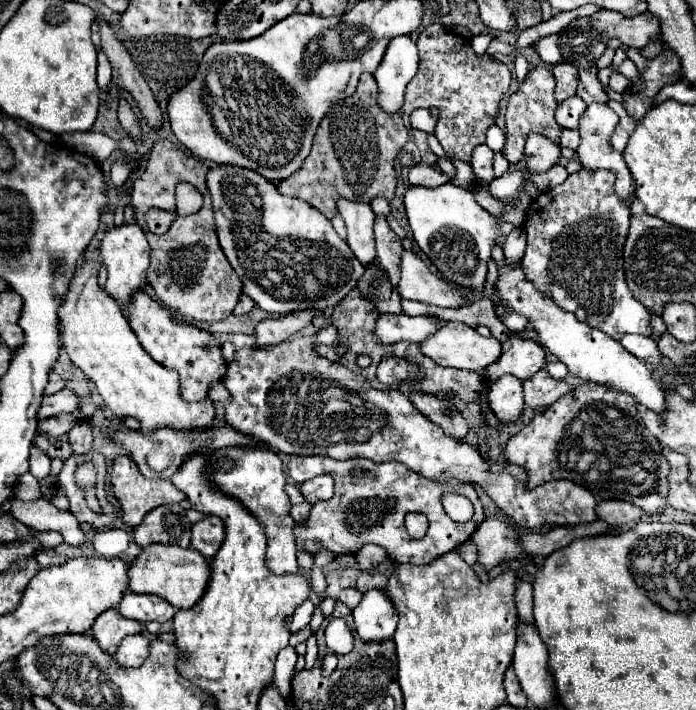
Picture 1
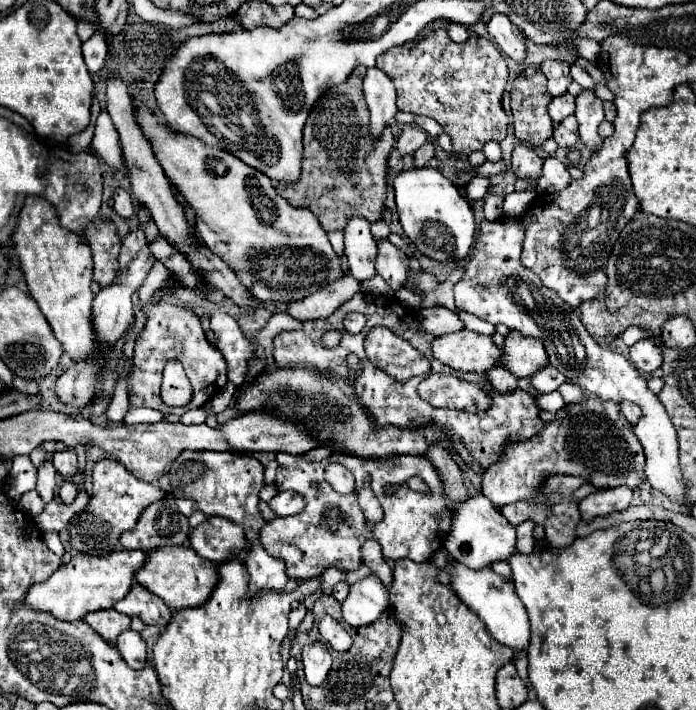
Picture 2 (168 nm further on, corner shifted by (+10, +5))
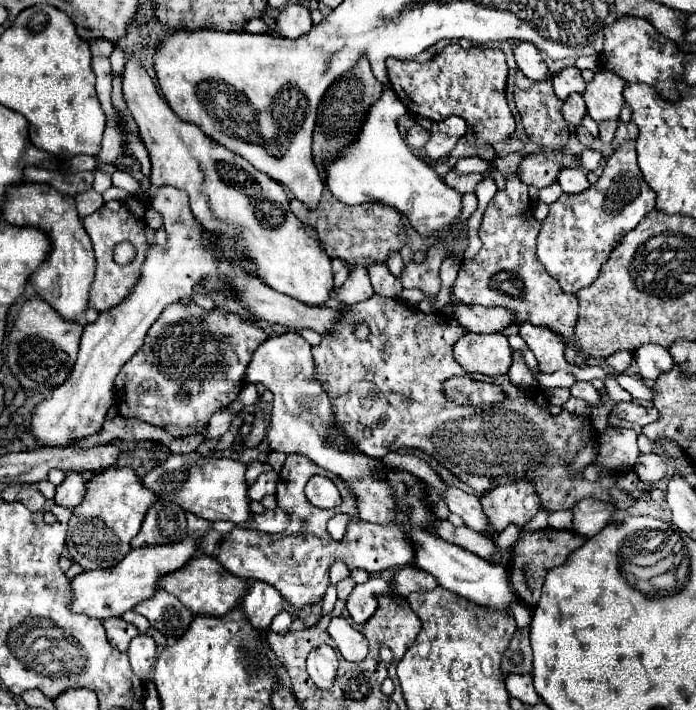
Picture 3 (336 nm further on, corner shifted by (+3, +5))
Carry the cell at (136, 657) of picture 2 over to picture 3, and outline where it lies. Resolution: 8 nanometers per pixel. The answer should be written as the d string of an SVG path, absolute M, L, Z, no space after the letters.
M147 633L137 635L135 639L131 639L129 651L127 651L129 659L131 659L131 667L135 671L137 677L141 679L149 679L153 665L157 661L157 645L155 639Z

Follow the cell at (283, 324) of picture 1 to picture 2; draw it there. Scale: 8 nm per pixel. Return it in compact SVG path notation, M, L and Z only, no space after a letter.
M344 275L344 279L328 283L328 287L316 291L314 295L308 295L296 303L288 303L286 313L298 321L324 319L332 315L344 303L344 299L350 299L356 291L360 291L360 281L356 281L352 275Z

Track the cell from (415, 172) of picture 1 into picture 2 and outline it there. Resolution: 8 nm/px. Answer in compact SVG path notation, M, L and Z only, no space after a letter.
M426 141L416 153L414 153L414 167L426 167L428 161L434 157L434 145L430 141Z

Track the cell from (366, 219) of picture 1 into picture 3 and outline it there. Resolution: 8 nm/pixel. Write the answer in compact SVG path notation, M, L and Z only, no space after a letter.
M371 265L369 277L371 277L371 283L373 283L375 295L387 297L387 299L399 299L403 287L401 287L399 279L393 277L385 265Z

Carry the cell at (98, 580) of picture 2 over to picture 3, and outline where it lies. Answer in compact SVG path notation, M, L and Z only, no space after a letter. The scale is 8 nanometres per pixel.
M187 513L187 533L181 541L177 541L173 545L131 549L125 555L125 559L111 569L95 569L95 571L87 571L87 573L77 575L71 581L71 589L75 595L71 609L75 613L85 613L89 617L107 619L107 617L115 617L115 615L121 615L121 613L133 609L141 601L151 599L155 595L155 591L159 589L157 587L159 577L173 573L173 571L179 571L183 565L187 565L197 553L199 539L207 531L211 531L211 523L195 517L193 513Z

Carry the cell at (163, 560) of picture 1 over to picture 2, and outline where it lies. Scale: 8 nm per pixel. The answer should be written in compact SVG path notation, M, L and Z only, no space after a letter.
M160 547L146 553L146 563L136 571L134 579L158 595L170 609L186 609L198 607L210 597L214 585L218 583L218 573L216 563L202 559L190 547Z

